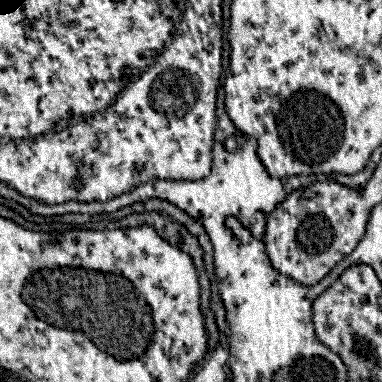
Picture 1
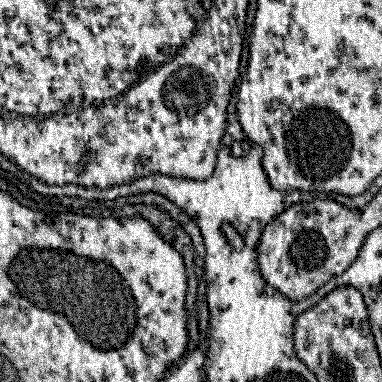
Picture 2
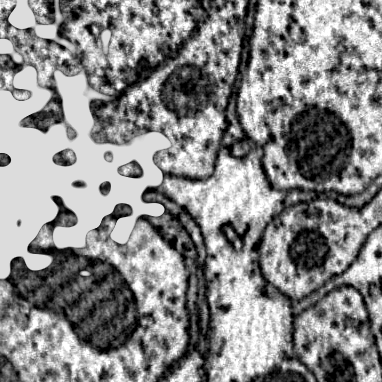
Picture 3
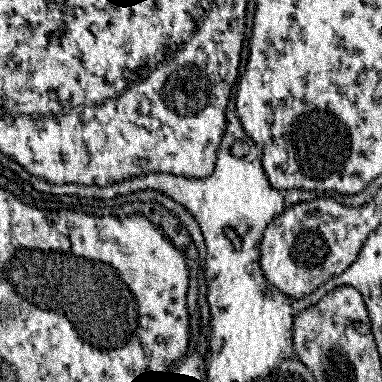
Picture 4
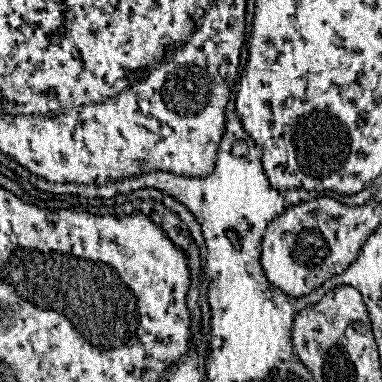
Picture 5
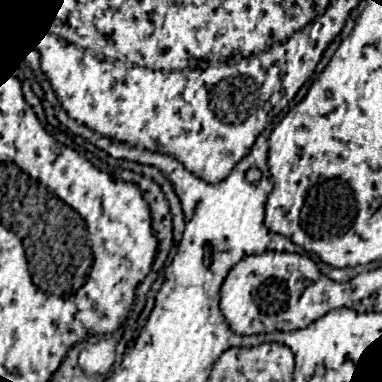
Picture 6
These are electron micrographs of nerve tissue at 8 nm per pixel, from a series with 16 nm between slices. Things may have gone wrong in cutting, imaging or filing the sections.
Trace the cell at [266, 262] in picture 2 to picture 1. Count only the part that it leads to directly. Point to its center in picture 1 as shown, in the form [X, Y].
[310, 232]

